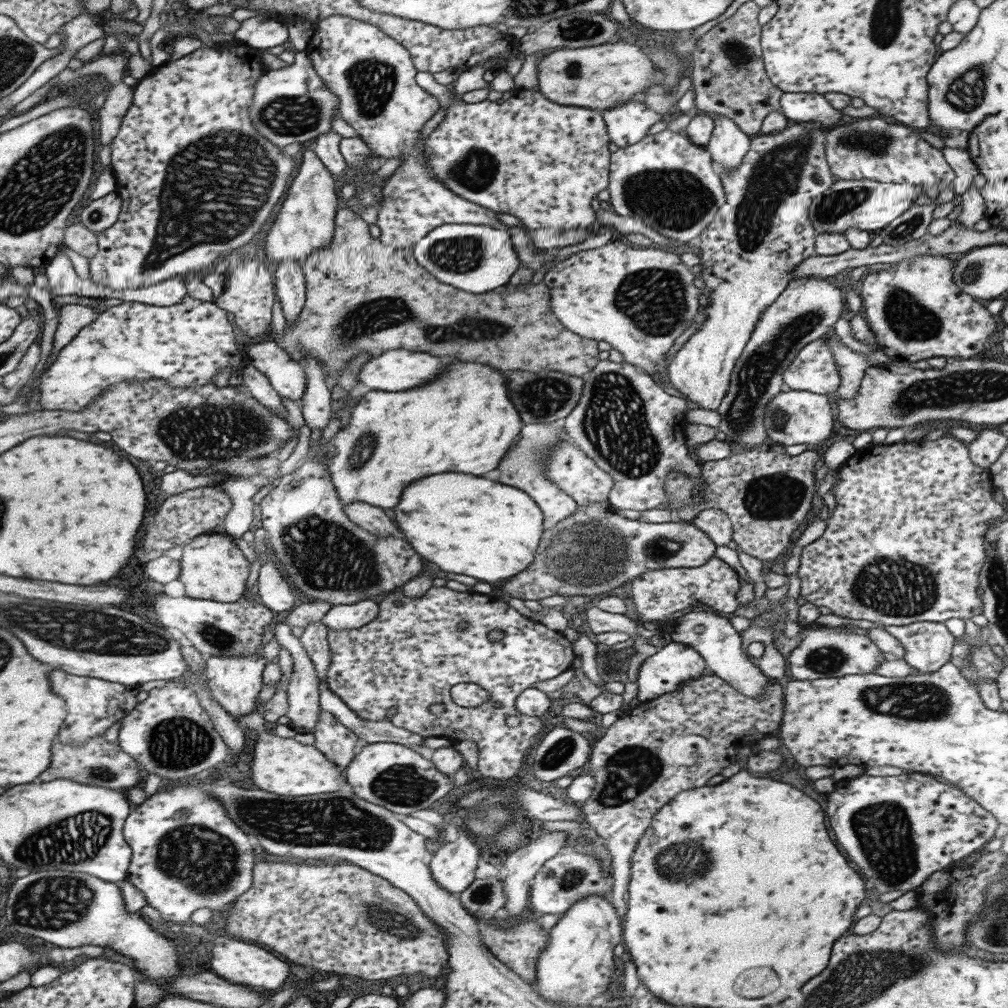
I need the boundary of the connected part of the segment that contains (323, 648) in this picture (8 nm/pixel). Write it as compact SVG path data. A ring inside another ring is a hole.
M311 622L305 626L302 634L298 637L302 647L306 650L310 661L316 670L319 682L326 682L326 670L330 661L330 650L326 639L328 630L319 622Z

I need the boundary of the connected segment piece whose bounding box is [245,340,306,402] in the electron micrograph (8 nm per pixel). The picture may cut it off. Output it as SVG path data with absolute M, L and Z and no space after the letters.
M273 340L251 344L245 351L250 364L267 378L279 396L299 401L306 387L302 363L289 357Z

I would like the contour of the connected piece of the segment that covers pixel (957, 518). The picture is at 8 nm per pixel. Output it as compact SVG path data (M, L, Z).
M942 436L933 441L895 440L891 445L877 444L855 449L855 452L837 470L829 489L835 499L835 506L830 516L826 517L823 534L801 550L796 573L800 582L799 595L816 607L828 608L832 615L853 620L867 620L882 626L905 626L919 621L941 623L947 618L963 619L980 614L982 602L975 590L979 586L979 571L986 559L983 537L991 521L1003 517L1005 513L1003 506L996 504L989 492L991 484L988 469L973 464L965 442L952 436Z

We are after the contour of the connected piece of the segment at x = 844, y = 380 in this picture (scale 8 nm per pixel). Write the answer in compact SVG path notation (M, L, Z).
M828 330L822 334L828 347L832 350L834 361L838 366L838 375L840 378L839 388L835 395L838 398L851 398L858 391L864 370L869 366L878 366L892 360L881 350L874 350L871 354L858 354L849 350L834 333L834 330Z

